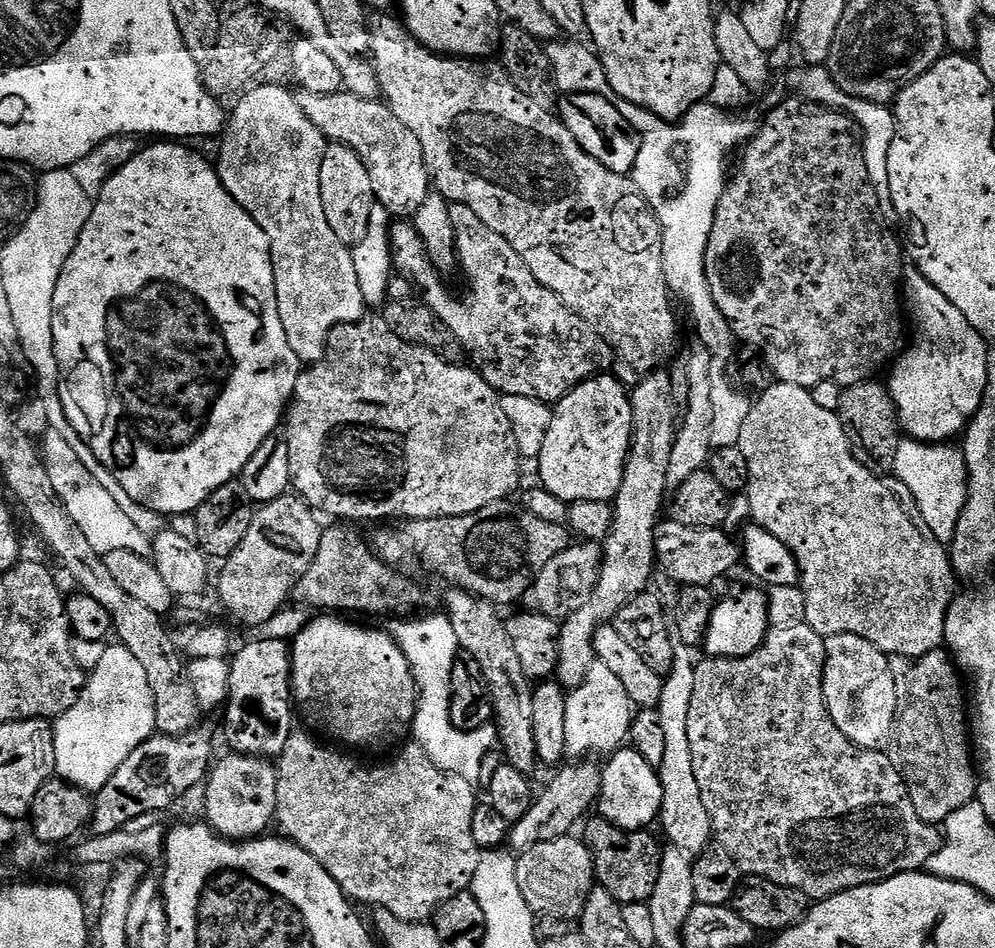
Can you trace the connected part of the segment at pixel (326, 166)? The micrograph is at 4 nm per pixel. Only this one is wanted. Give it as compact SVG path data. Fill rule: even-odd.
M329 143L322 158L322 207L326 210L330 230L338 234L343 244L356 244L362 234L366 234L373 203L370 174L366 174L366 166L360 155L347 144Z

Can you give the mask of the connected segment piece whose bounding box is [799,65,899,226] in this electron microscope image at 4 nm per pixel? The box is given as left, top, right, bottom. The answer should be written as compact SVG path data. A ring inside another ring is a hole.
M811 65L800 82L801 97L814 101L816 104L826 105L828 108L836 108L847 112L855 121L861 131L864 153L866 154L866 166L870 172L871 184L878 194L879 205L882 207L883 218L888 224L897 225L899 216L894 208L893 198L890 197L889 180L889 152L890 146L896 133L895 113L887 106L870 102L858 96L851 96L840 87L839 81L832 75L831 69L827 65Z

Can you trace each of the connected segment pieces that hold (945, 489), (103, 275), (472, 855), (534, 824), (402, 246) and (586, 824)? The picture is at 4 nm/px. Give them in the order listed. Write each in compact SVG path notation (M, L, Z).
M911 438L901 439L896 455L896 466L894 475L901 480L910 490L910 494L916 496L918 510L924 512L926 526L932 528L935 536L941 538L951 538L956 529L956 519L962 514L964 509L964 497L966 495L966 473L964 470L964 457L958 454L952 446L933 446Z
M152 142L149 144L152 145L142 149L141 152L140 149L133 151L132 157L108 179L106 186L102 186L100 195L95 197L90 218L70 254L70 258L66 258L66 266L58 278L58 286L54 290L56 309L52 315L52 334L54 336L54 354L60 371L60 397L70 426L74 426L78 434L88 443L90 450L94 450L94 458L98 458L102 466L106 466L113 472L114 477L118 478L118 482L122 484L123 489L130 494L134 502L159 512L165 518L171 518L195 513L196 509L200 507L200 503L214 490L218 490L224 484L233 483L246 466L246 462L250 462L250 458L254 456L254 450L258 450L258 446L262 446L262 442L266 442L266 438L270 438L281 427L286 416L286 409L294 394L294 386L302 371L302 361L294 354L294 350L290 350L290 344L286 342L286 330L282 330L282 318L278 314L278 294L274 286L272 251L266 234L262 234L262 226L258 226L258 222L254 222L254 218L250 218L250 214L246 214L246 210L242 210L242 206L238 206L238 202L234 202L234 198L230 198L226 186L222 186L220 176L216 173L215 163L209 157L207 160L206 157L199 156L192 148L183 148L180 145L183 143L180 142Z
M300 730L293 731L292 736L286 742L282 754L278 757L276 770L276 818L275 823L280 824L279 831L287 839L292 840L302 850L309 852L314 858L318 858L320 865L338 882L338 886L344 891L345 896L357 905L368 904L372 908L385 908L394 914L394 918L402 918L411 924L419 924L427 921L446 898L465 891L471 885L474 870L478 868L478 862L482 855L481 849L476 847L474 834L470 834L470 814L474 812L474 806L478 803L477 789L458 774L450 774L439 768L433 760L422 750L422 746L415 742L409 742L389 764L376 764L371 768L360 760L355 760L347 751L339 747L327 748L319 744L312 736Z
M588 762L568 763L565 763L559 769L561 772L545 786L544 793L541 796L539 793L535 797L530 810L526 810L526 814L522 814L522 818L518 818L518 822L511 825L510 844L513 844L516 850L523 850L538 842L550 842L559 836L569 835L573 831L572 827L576 823L577 827L591 813L588 812L591 808L593 811L600 795L601 769L595 768L592 764L584 764Z
M452 204L452 225L456 235L456 254L459 267L464 267L464 276L468 279L468 293L464 297L452 296L452 292L443 284L441 273L437 272L424 255L424 243L416 232L412 222L396 222L391 225L388 241L392 243L392 262L397 273L400 272L408 280L413 280L420 287L419 295L425 304L450 326L454 338L461 349L473 356L474 367L482 378L504 396L521 396L541 400L543 404L555 405L571 388L577 388L584 380L599 376L613 367L612 347L598 333L589 328L574 310L570 310L559 300L518 258L514 246L502 238L502 234L494 234L474 210L465 204Z
M588 818L583 821L582 839L592 859L592 870L599 887L604 888L622 906L643 904L654 892L654 882L660 873L662 850L648 830L629 830L614 826L603 818Z

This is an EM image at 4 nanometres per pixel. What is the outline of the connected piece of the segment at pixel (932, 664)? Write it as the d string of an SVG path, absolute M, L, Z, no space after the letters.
M943 647L913 660L901 659L894 671L900 707L886 751L908 787L918 818L940 826L954 810L976 799L978 772L970 747L970 716L964 713L966 692L960 689L962 676Z

